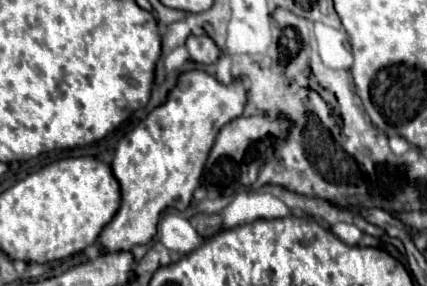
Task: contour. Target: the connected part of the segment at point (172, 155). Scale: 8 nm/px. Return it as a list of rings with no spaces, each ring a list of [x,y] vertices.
[[[204,71],[180,75],[168,101],[156,107],[136,129],[118,141],[110,167],[120,183],[122,203],[114,219],[98,237],[100,253],[130,251],[136,245],[152,241],[166,209],[184,211],[188,207],[218,131],[240,117],[244,105],[246,93],[240,79],[222,85]]]

